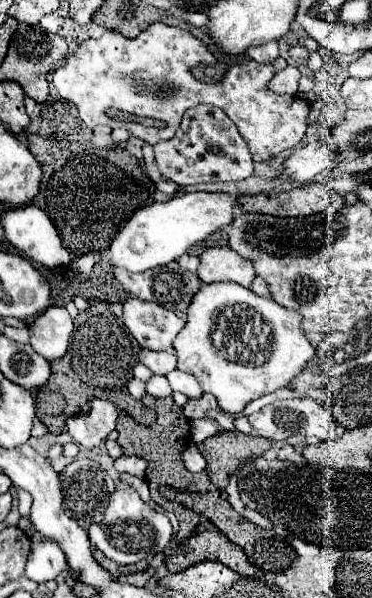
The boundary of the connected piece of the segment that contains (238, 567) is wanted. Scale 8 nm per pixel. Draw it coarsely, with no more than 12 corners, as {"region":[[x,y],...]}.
{"region":[[210,520],[166,558],[170,572],[202,560],[222,562],[244,576],[256,576],[246,552]]}

